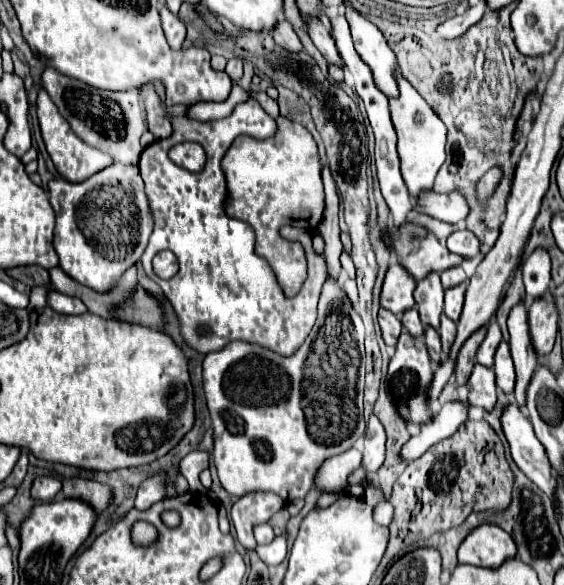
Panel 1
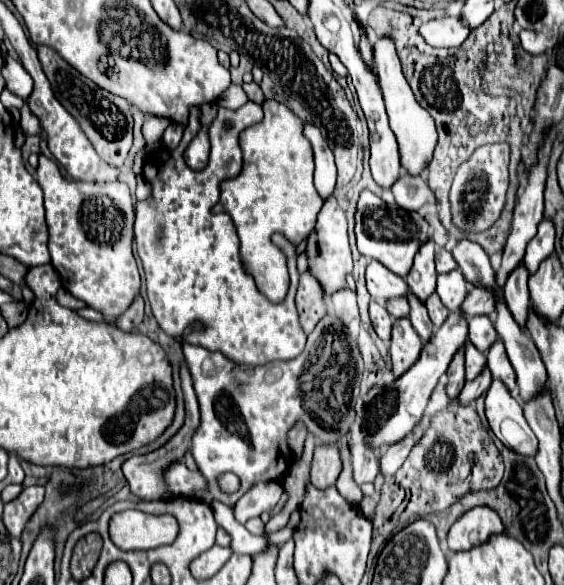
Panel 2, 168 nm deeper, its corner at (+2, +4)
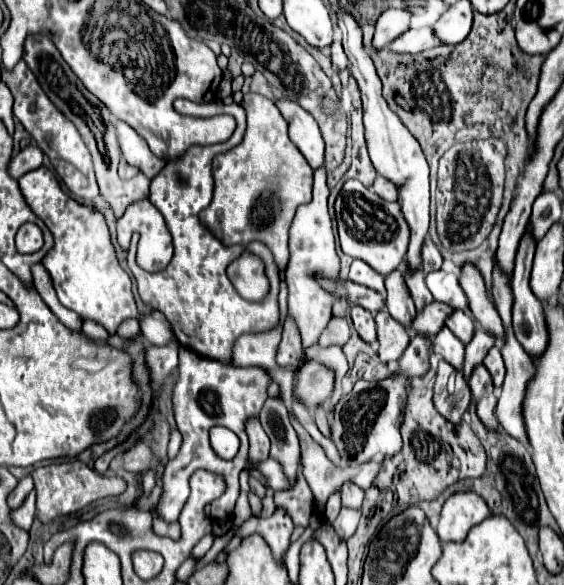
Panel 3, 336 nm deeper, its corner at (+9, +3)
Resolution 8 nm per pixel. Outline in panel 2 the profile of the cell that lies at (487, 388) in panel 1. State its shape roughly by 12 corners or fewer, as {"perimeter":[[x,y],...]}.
{"perimeter":[[465,343],[467,379],[485,367],[485,355]]}

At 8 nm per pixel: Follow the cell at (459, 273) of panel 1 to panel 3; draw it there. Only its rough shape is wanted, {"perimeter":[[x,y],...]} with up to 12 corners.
{"perimeter":[[430,238],[422,246],[424,274],[442,268],[442,254]]}

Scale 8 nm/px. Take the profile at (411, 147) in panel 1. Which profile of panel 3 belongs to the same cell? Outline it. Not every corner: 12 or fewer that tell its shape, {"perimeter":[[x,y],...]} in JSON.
{"perimeter":[[388,8],[376,22],[372,46],[392,44],[410,22],[404,8]]}

